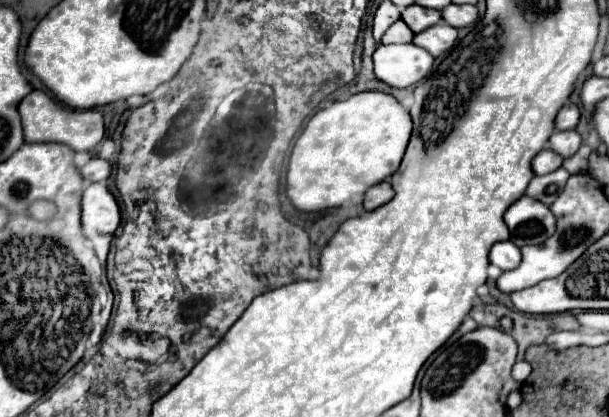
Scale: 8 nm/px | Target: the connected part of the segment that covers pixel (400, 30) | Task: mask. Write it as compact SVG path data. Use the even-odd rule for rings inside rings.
M398 20L386 30L386 34L382 36L382 44L404 44L404 42L412 42L412 38L414 32L402 20Z

